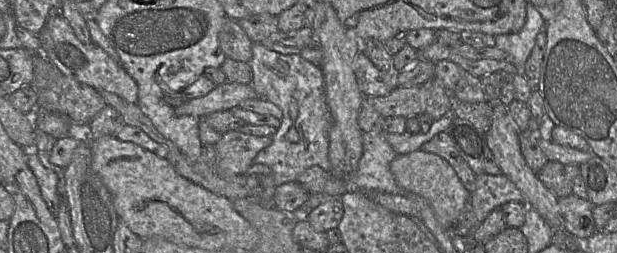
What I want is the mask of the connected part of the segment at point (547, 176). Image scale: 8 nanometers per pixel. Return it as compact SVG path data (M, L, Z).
M548 160L537 172L539 180L557 197L572 194L573 180L580 175L580 166Z

